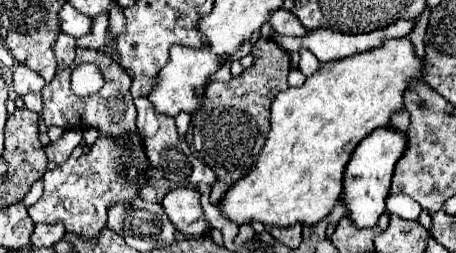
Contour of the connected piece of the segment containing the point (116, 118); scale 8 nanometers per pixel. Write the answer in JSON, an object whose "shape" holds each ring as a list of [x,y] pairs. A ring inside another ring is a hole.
{"shape":[[[76,50],[76,60],[74,60],[72,68],[60,70],[54,76],[54,80],[42,88],[42,98],[44,98],[42,118],[44,118],[46,126],[54,124],[64,130],[94,126],[104,136],[122,136],[126,130],[136,128],[136,108],[134,108],[134,102],[130,96],[130,76],[126,76],[126,72],[112,58],[92,52],[92,50]],[[78,64],[96,64],[100,68],[100,72],[104,76],[102,90],[98,90],[96,94],[84,96],[84,98],[76,98],[76,94],[70,88],[70,72]]]}

